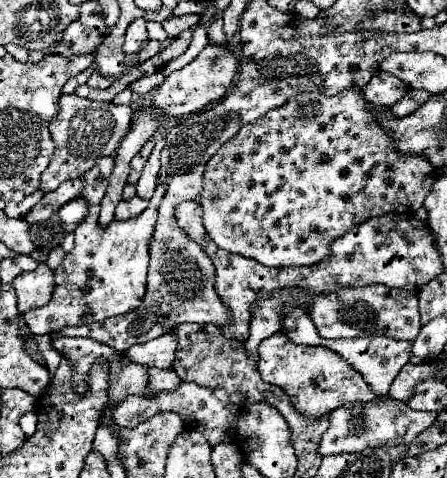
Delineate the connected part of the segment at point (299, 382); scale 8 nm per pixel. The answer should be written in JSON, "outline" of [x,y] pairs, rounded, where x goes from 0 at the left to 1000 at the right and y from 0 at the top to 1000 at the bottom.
{"outline":[[[620,695],[606,703],[606,711],[584,715],[579,745],[584,745],[579,753],[584,791],[611,808],[624,808],[638,824],[647,824],[655,854],[691,879],[714,879],[776,841],[839,837],[839,824],[821,808],[812,787],[736,728],[669,724],[651,715],[633,695]]]}

